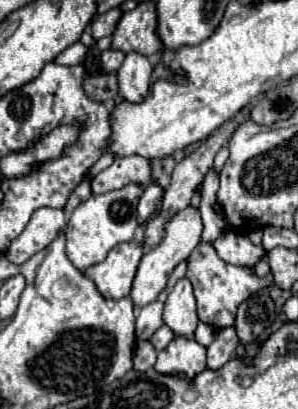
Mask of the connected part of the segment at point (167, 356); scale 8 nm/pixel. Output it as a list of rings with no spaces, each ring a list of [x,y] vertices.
[[[176,337],[166,349],[158,353],[154,369],[162,375],[182,375],[192,381],[206,369],[206,347],[198,345],[196,341]]]

